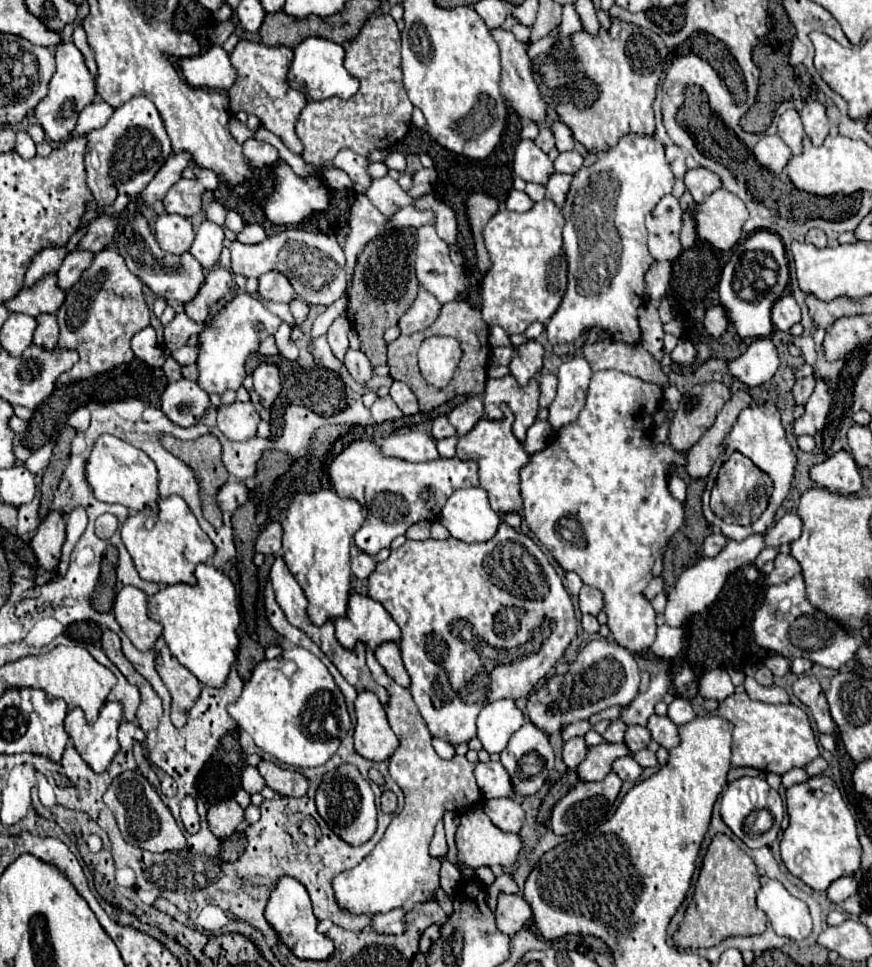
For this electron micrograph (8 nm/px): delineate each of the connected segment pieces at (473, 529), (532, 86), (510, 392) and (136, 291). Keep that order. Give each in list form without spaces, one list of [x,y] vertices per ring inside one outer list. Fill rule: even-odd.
[[[460,488],[446,500],[440,524],[464,542],[486,542],[496,534],[500,516],[492,510],[484,488]]]
[[[496,28],[492,30],[492,36],[494,40],[498,42],[500,46],[500,54],[502,54],[502,80],[500,80],[500,90],[506,98],[506,102],[514,108],[514,112],[520,116],[520,118],[528,118],[536,124],[542,124],[548,116],[548,104],[546,100],[542,98],[534,78],[532,78],[532,72],[530,72],[530,58],[528,58],[528,42],[522,44],[514,38],[514,34],[510,30],[502,30],[502,28]]]
[[[512,374],[486,382],[484,392],[484,412],[488,420],[502,420],[504,414],[500,410],[500,404],[508,404],[508,408],[514,414],[514,436],[524,442],[528,428],[536,422],[538,414],[538,396],[540,386],[536,380],[530,380],[524,388],[518,386],[516,378]]]
[[[102,250],[96,262],[68,290],[64,304],[58,310],[60,340],[58,346],[76,348],[80,362],[62,374],[58,382],[76,382],[98,376],[118,364],[128,364],[134,358],[130,340],[136,332],[150,326],[150,312],[142,296],[142,282],[136,278],[114,250]]]

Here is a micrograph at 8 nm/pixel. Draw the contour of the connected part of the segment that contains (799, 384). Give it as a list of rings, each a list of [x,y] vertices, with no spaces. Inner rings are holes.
[[[812,376],[796,380],[794,390],[792,390],[794,398],[796,398],[796,404],[806,404],[808,398],[810,398],[810,394],[812,394],[812,390],[814,390],[814,386],[816,386],[816,380]]]

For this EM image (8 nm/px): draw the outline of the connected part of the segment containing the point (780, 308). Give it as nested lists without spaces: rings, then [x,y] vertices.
[[[782,296],[772,306],[772,322],[778,330],[788,332],[794,324],[800,322],[800,306],[794,296]]]

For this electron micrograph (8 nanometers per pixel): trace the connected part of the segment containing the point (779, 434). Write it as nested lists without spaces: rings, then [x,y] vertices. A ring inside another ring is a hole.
[[[764,404],[764,406],[750,406],[750,408],[744,408],[734,424],[734,428],[730,430],[728,438],[726,438],[726,452],[716,459],[710,474],[706,478],[706,488],[702,495],[702,511],[706,520],[713,526],[718,526],[730,540],[744,540],[748,538],[750,534],[756,534],[756,532],[764,532],[766,528],[772,526],[774,522],[774,514],[776,510],[780,508],[782,500],[788,496],[790,492],[790,486],[792,486],[792,478],[794,478],[794,468],[796,468],[796,456],[786,440],[786,432],[780,424],[780,412],[774,404]],[[738,450],[740,454],[744,454],[746,458],[750,458],[756,466],[760,466],[760,470],[764,470],[772,482],[774,482],[774,490],[772,490],[772,498],[768,502],[768,510],[764,510],[764,514],[760,516],[760,522],[754,522],[750,526],[741,526],[737,524],[724,522],[722,519],[718,518],[710,509],[710,495],[711,489],[715,485],[718,472],[721,466],[728,460],[728,456]]]

